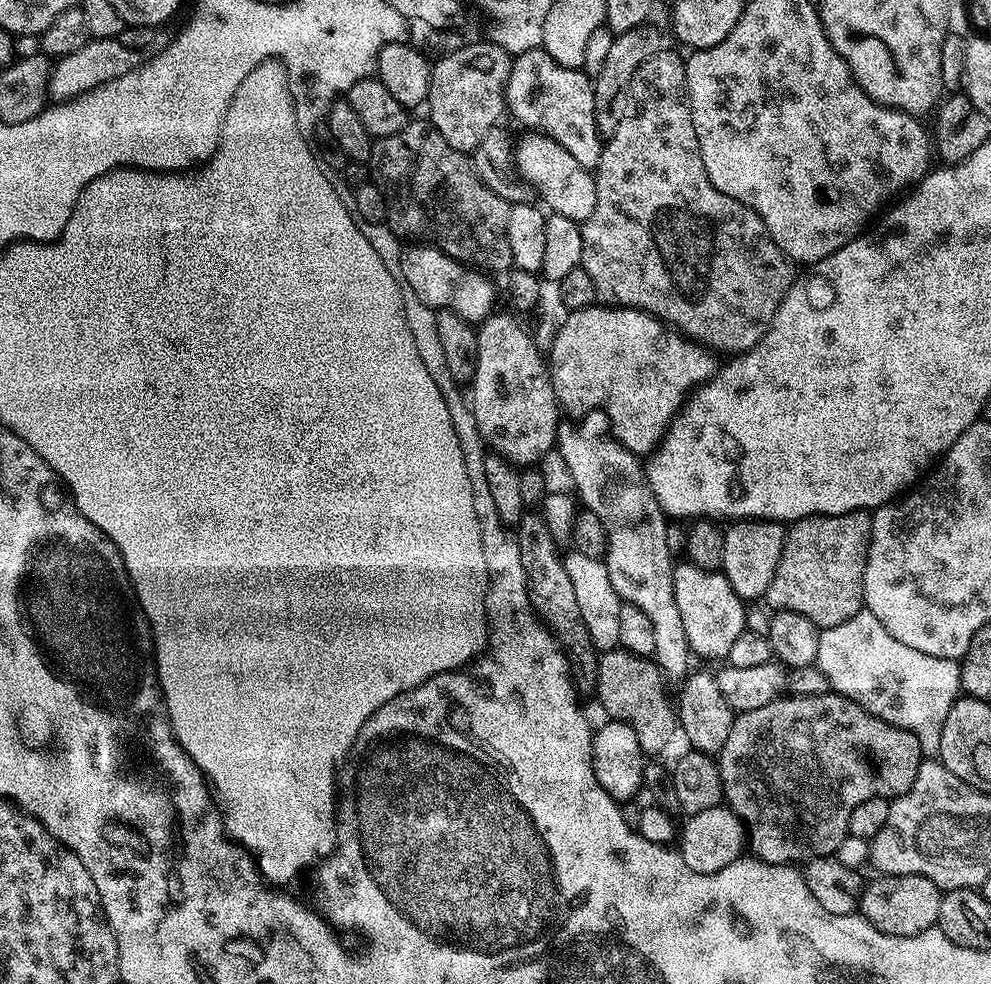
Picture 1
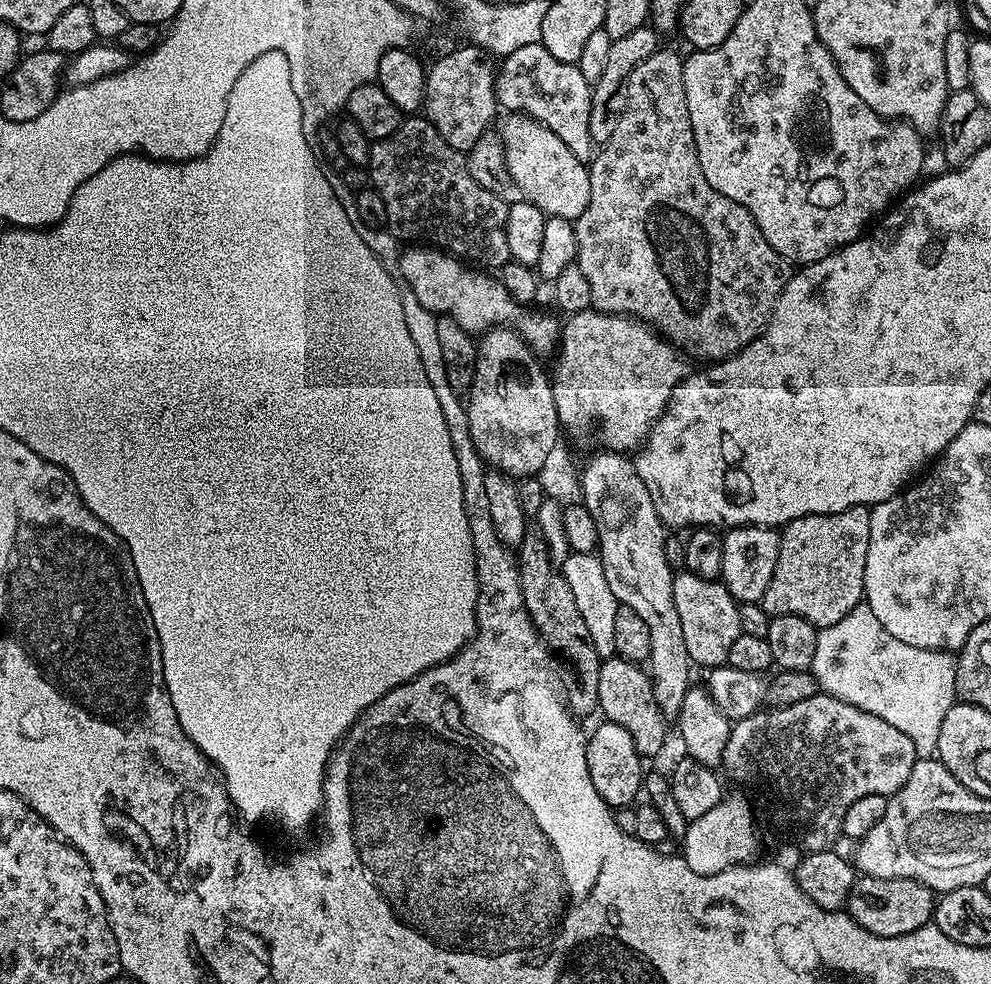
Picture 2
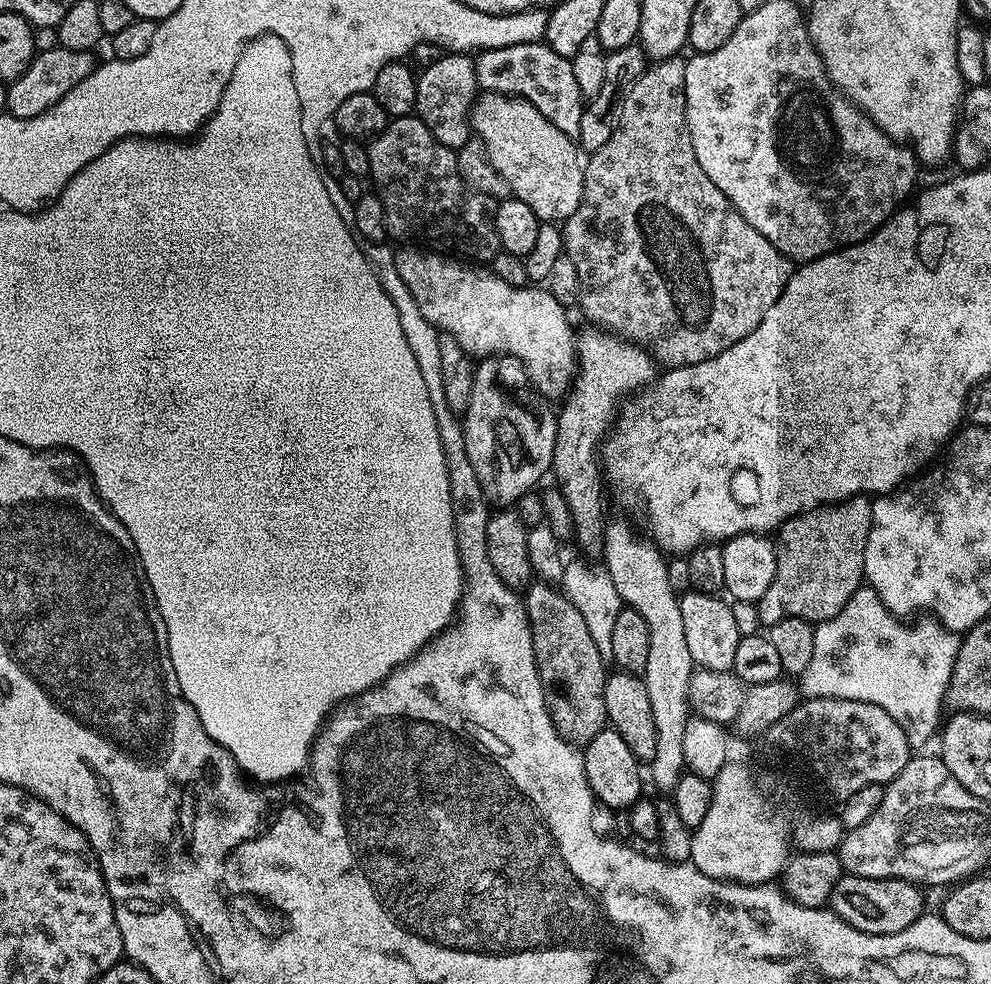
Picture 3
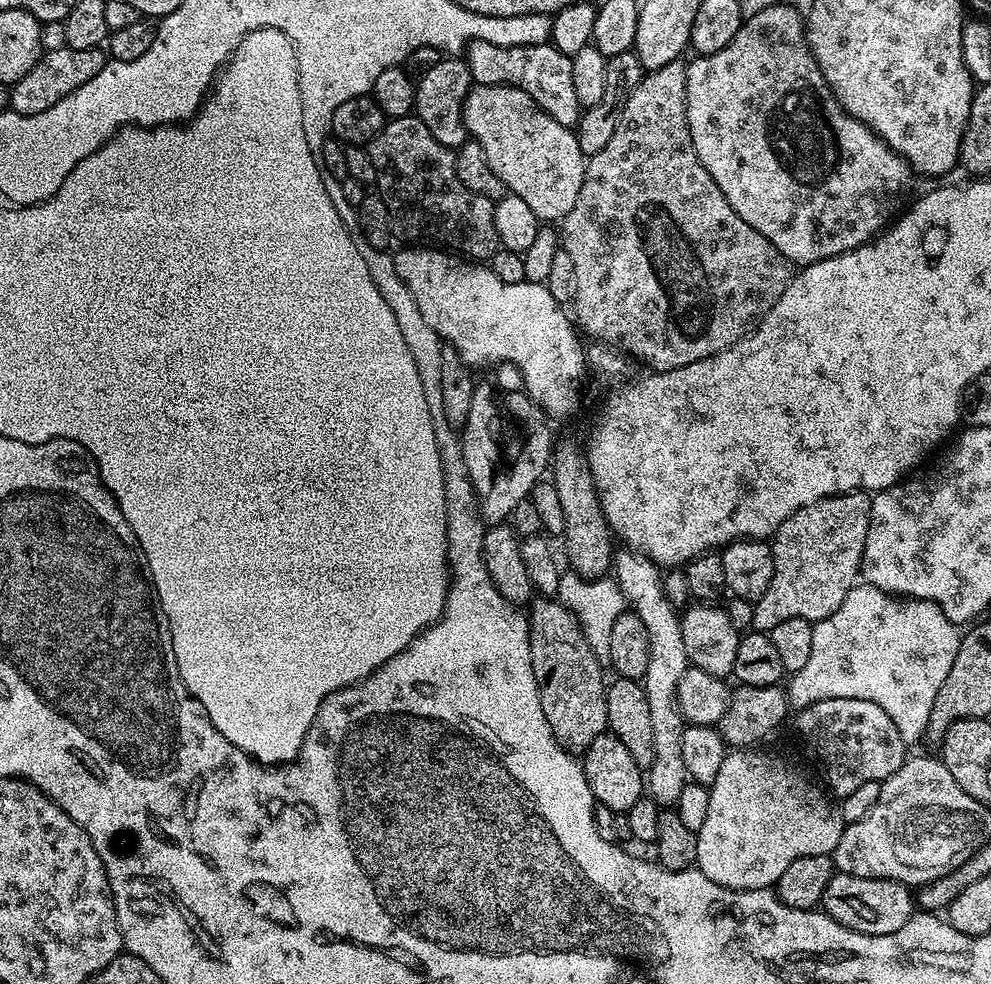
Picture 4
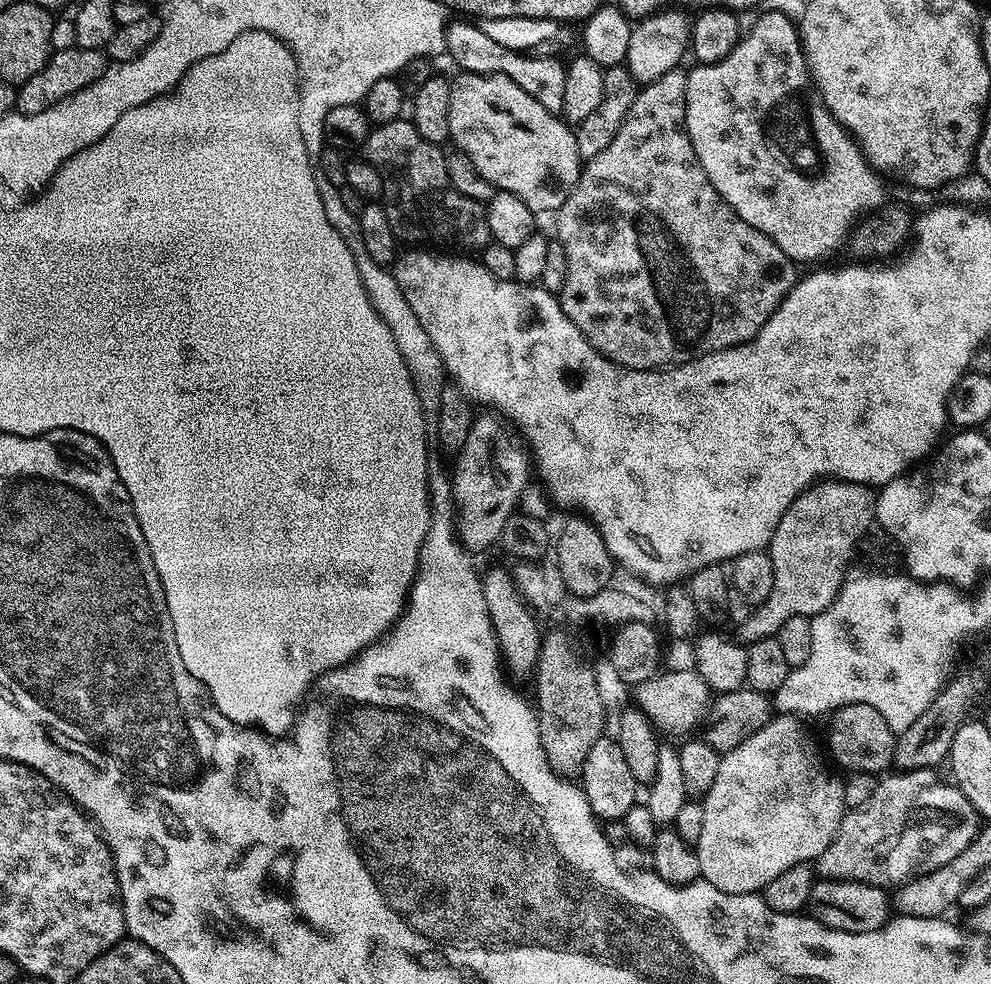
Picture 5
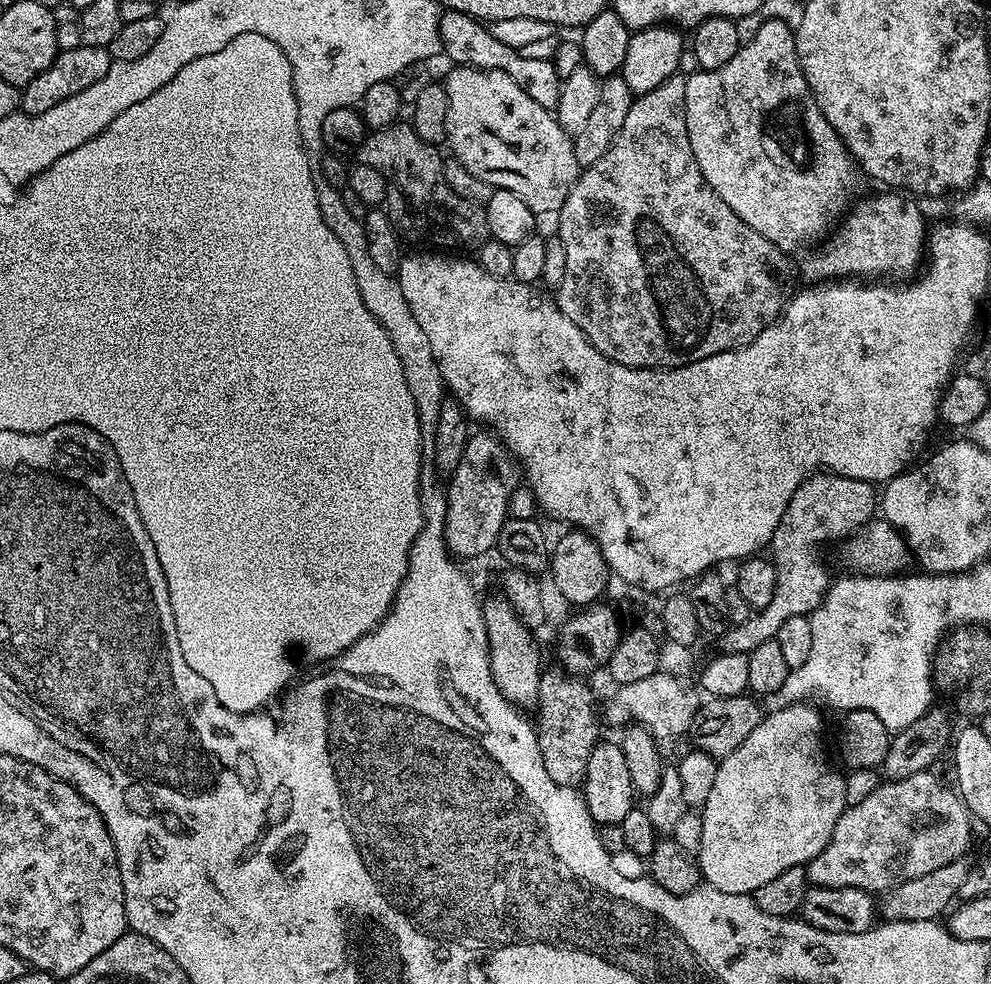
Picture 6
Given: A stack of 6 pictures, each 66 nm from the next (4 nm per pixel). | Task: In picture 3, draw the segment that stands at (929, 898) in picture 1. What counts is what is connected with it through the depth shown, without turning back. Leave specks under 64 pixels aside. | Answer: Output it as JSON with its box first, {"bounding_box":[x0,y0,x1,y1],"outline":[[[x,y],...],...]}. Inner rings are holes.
{"bounding_box":[830,876,925,936],"outline":[[[841,876],[830,901],[831,911],[835,912],[850,926],[866,934],[889,936],[906,930],[918,917],[925,915],[924,896],[911,880],[894,878],[862,878],[861,876]]]}

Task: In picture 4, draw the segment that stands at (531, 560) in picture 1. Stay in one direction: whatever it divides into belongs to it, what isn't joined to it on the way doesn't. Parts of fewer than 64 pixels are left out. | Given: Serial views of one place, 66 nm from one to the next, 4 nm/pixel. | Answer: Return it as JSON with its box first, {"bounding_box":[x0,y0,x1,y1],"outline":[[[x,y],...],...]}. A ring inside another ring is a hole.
{"bounding_box":[528,595,609,754],"outline":[[[537,595],[528,617],[530,662],[540,688],[540,712],[546,714],[557,742],[573,754],[582,754],[604,732],[609,731],[606,714],[606,668],[599,664],[579,625],[578,618],[556,598]]]}

